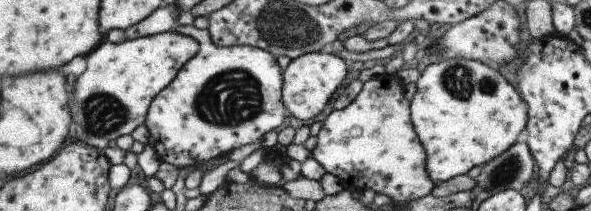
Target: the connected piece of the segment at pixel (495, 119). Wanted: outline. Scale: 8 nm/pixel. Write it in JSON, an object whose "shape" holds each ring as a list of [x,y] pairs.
{"shape":[[[448,58],[428,65],[415,84],[416,91],[409,102],[409,117],[414,134],[424,149],[426,176],[434,187],[448,179],[467,174],[473,167],[484,166],[507,151],[525,130],[526,105],[494,67],[475,60]]]}

